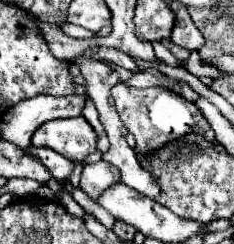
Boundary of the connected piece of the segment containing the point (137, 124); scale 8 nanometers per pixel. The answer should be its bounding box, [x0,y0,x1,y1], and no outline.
[111,83,213,151]

